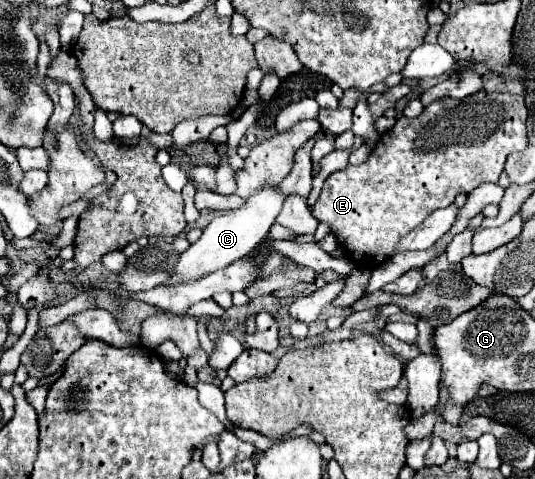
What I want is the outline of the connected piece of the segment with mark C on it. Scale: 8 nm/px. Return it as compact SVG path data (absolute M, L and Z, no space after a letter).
M264 187L260 191L256 191L244 207L236 209L236 211L228 211L228 213L220 213L218 219L212 219L204 229L202 235L196 243L192 243L178 259L178 263L174 265L172 275L168 277L168 281L164 283L166 287L176 287L180 283L192 283L192 281L200 281L202 277L220 271L224 267L228 267L230 263L250 255L260 243L262 239L268 235L278 211L282 209L284 203L284 195L280 195L280 191L276 187Z

